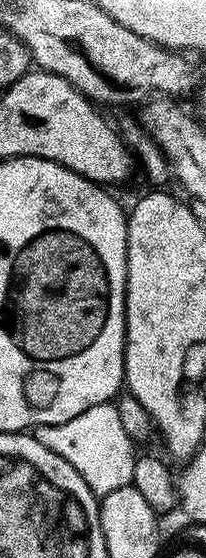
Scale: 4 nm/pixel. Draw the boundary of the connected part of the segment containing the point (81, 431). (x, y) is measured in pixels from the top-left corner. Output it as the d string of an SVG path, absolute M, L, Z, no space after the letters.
M107 403L88 407L88 411L76 415L76 419L68 419L59 425L40 425L32 433L37 441L48 447L48 451L56 451L56 455L68 459L68 463L80 471L84 483L88 483L88 487L99 499L131 484L133 479L136 451L116 406Z

